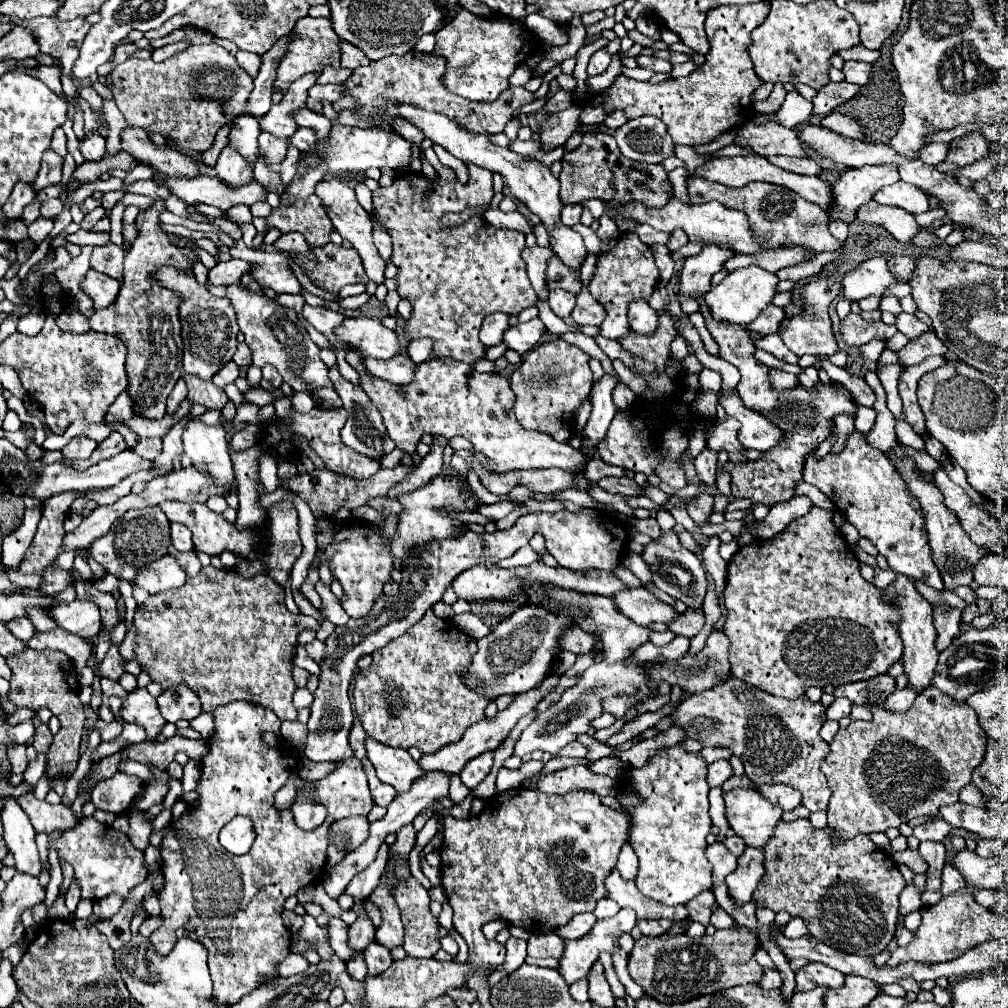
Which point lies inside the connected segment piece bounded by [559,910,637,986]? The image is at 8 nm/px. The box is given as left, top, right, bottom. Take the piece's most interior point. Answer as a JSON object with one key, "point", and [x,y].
{"point":[579,954]}

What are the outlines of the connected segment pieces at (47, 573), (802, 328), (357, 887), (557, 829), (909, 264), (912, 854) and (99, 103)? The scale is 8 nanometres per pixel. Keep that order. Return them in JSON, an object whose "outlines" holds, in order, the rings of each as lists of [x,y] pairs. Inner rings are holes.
{"outlines":[[[[51,564],[51,566],[47,566],[47,568],[43,570],[43,576],[45,576],[45,584],[43,584],[41,588],[43,588],[49,596],[53,596],[53,594],[61,592],[61,590],[69,584],[69,580],[71,580],[71,572],[55,570],[55,568],[53,568],[53,564]]],[[[819,276],[811,278],[807,284],[801,286],[799,292],[799,306],[803,308],[801,314],[795,314],[787,318],[781,326],[781,340],[785,346],[797,354],[815,354],[815,356],[831,356],[837,352],[837,342],[831,332],[831,320],[829,320],[829,304],[839,296],[841,292],[841,282],[837,282],[833,276]]],[[[383,844],[377,852],[377,858],[373,864],[369,864],[363,872],[359,872],[359,876],[355,876],[349,886],[347,886],[347,894],[351,894],[355,898],[355,902],[361,902],[365,898],[369,898],[369,894],[373,892],[375,884],[379,884],[379,878],[387,866],[387,858],[389,858],[389,844]]],[[[515,788],[515,790],[505,790],[505,792],[497,792],[495,796],[491,796],[489,800],[485,800],[485,808],[479,816],[471,818],[471,820],[459,820],[459,818],[453,818],[453,816],[445,816],[443,818],[443,826],[445,826],[445,832],[443,832],[443,844],[441,844],[441,886],[447,894],[447,900],[453,908],[453,926],[455,930],[463,936],[463,940],[467,942],[469,946],[469,964],[475,966],[475,974],[467,976],[467,986],[471,990],[477,992],[477,1000],[485,1006],[485,1004],[491,1004],[489,1002],[489,996],[491,996],[491,986],[489,986],[489,974],[491,970],[487,968],[497,968],[505,960],[506,949],[505,946],[498,943],[495,940],[488,940],[482,933],[482,926],[485,922],[493,920],[495,916],[503,916],[509,924],[513,926],[521,926],[525,928],[527,932],[531,934],[545,934],[545,932],[553,932],[557,928],[561,928],[563,924],[567,924],[575,914],[579,912],[593,912],[595,910],[595,904],[599,898],[605,898],[607,896],[607,890],[603,888],[603,880],[607,878],[607,872],[611,872],[611,868],[615,868],[615,862],[617,862],[617,856],[619,856],[619,850],[621,846],[629,840],[629,828],[631,828],[631,822],[629,822],[629,814],[625,810],[613,810],[613,808],[607,808],[599,802],[597,796],[591,796],[591,792],[569,792],[567,796],[543,796],[543,792],[535,792],[535,790],[529,790],[529,788]]],[[[893,256],[889,262],[887,262],[889,270],[895,272],[895,278],[899,282],[907,282],[913,268],[915,268],[915,256]]],[[[907,849],[903,852],[895,852],[891,856],[894,862],[906,864],[915,874],[925,873],[929,868],[917,850]]],[[[85,86],[85,88],[79,88],[79,94],[85,96],[85,100],[91,104],[91,108],[103,108],[103,98],[91,88],[91,86]]]]}

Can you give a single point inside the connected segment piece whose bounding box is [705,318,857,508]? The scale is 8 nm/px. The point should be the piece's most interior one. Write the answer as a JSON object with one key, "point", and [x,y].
{"point":[806,416]}

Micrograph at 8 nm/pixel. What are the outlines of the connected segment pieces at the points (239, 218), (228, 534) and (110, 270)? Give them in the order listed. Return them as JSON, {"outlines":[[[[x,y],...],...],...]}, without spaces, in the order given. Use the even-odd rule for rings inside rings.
{"outlines":[[[[235,204],[235,206],[231,206],[231,208],[227,210],[227,214],[229,214],[231,220],[235,220],[235,222],[251,222],[251,220],[253,220],[253,216],[251,216],[251,212],[249,212],[249,206],[245,206],[245,204]]],[[[289,498],[273,504],[267,508],[267,528],[265,532],[255,532],[255,528],[239,530],[235,524],[227,522],[221,514],[211,512],[205,504],[161,504],[161,510],[167,514],[171,522],[185,524],[191,530],[193,546],[209,556],[221,554],[225,550],[231,550],[235,556],[247,558],[247,560],[259,560],[265,568],[265,572],[285,588],[291,568],[295,560],[301,556],[301,540],[299,540],[299,526],[297,526],[297,510]]],[[[107,242],[105,246],[95,246],[93,248],[93,254],[91,254],[91,268],[115,278],[115,280],[121,280],[123,278],[123,258],[125,258],[125,250],[119,248],[117,244],[113,242]]]]}

